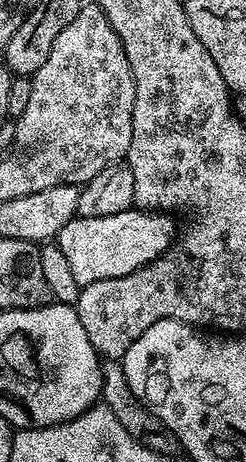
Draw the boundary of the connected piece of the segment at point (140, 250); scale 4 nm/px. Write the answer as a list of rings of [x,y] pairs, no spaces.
[[[137,208],[116,212],[116,216],[76,216],[60,228],[56,245],[60,252],[64,252],[68,265],[76,275],[76,284],[81,288],[96,280],[116,280],[120,276],[128,276],[159,258],[176,241],[173,220],[169,213],[147,212]]]

